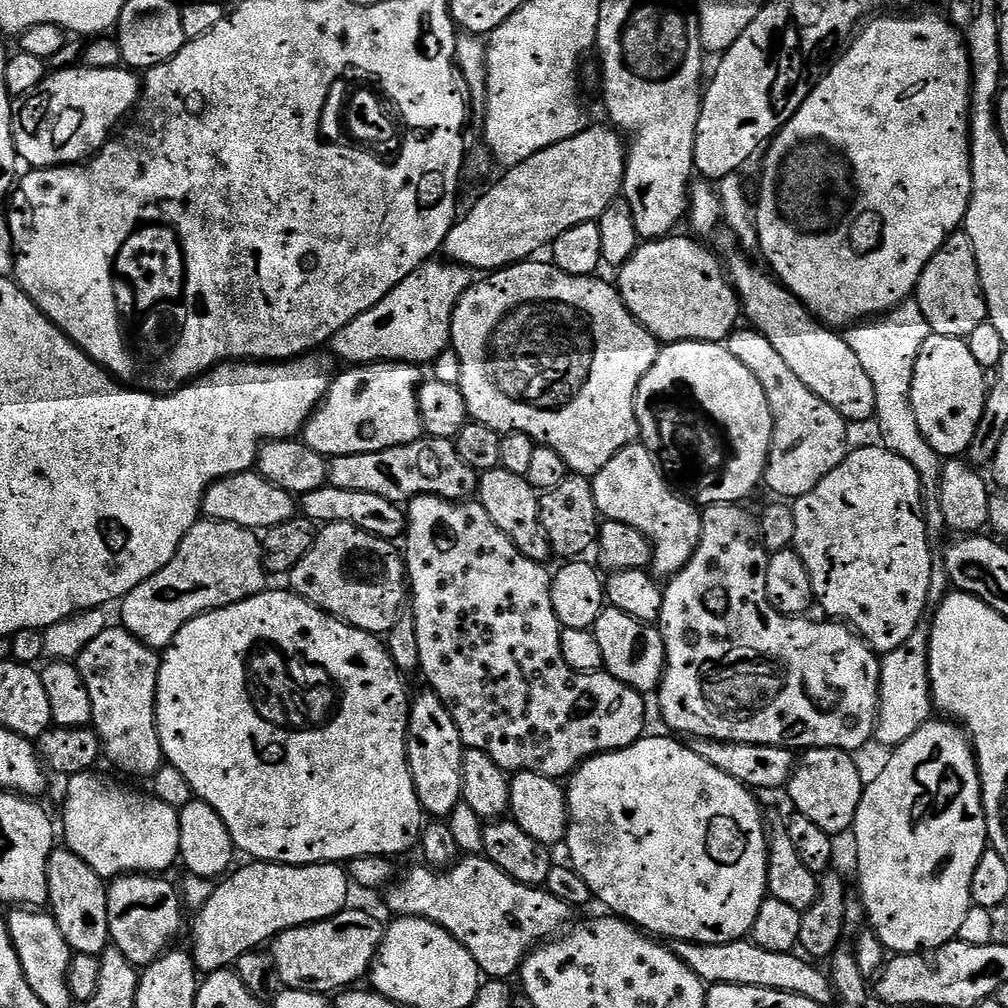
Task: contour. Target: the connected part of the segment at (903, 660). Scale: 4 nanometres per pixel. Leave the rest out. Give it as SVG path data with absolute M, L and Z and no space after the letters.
M921 622L898 646L898 650L883 653L880 662L880 705L876 711L875 743L885 744L888 750L898 747L914 730L927 724L934 716L932 687L928 673L928 629L927 623Z

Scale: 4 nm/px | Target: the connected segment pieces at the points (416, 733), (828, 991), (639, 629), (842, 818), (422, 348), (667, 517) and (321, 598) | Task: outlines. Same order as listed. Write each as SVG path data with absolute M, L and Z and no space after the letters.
M424 690L420 697L413 699L408 714L408 765L412 771L412 781L420 799L420 807L432 818L451 816L456 805L461 803L462 758L465 746L460 740L458 726L446 710L436 693Z
M748 938L731 940L725 944L692 944L688 940L674 940L670 947L672 953L686 966L690 966L690 970L694 970L694 974L698 974L705 985L754 986L810 998L810 1002L818 1002L821 1006L833 1003L831 979L825 973L823 976L814 965L807 964L812 962L796 952L762 950Z
M608 606L596 619L594 631L602 650L604 668L611 676L641 694L655 693L659 689L665 665L664 643L659 627L643 624L640 620L630 618L630 614L622 614L622 610Z
M810 748L803 756L802 763L793 771L786 785L786 793L796 807L793 809L799 815L810 818L810 822L822 826L822 830L829 832L833 838L839 837L839 832L847 828L849 831L855 825L858 802L864 793L866 780L860 777L857 757L841 748Z
M433 258L414 274L402 278L382 302L378 302L366 314L354 318L330 342L348 366L363 366L377 362L431 365L452 343L452 319L457 302L471 288L474 276L461 264L453 264L444 258Z
M643 443L627 444L621 452L614 454L597 476L591 477L594 502L604 520L626 522L634 526L652 543L651 571L660 578L671 578L682 571L692 560L702 534L702 512L691 499L683 500L670 485L658 463L657 457L644 447Z
M353 524L323 525L306 558L290 574L291 591L352 628L386 634L406 604L406 564L396 547Z

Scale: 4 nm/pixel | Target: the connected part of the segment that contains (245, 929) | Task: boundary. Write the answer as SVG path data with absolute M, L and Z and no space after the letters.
M253 861L248 862L245 868L238 868L231 874L225 875L213 887L208 901L202 907L195 909L190 955L201 973L231 969L236 960L242 958L242 954L255 951L275 939L277 934L300 925L313 924L314 921L328 920L345 911L349 903L347 900L351 890L350 881L347 871L340 864L287 865Z

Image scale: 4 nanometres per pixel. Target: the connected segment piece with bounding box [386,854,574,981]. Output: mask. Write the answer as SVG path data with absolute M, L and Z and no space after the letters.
M480 854L469 855L439 874L427 866L419 867L387 889L389 910L396 916L417 916L442 926L470 950L488 978L507 981L508 976L515 977L529 952L553 939L574 916L574 909L562 898L554 898L540 886L519 884Z

